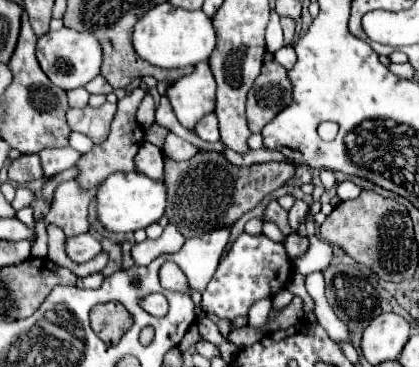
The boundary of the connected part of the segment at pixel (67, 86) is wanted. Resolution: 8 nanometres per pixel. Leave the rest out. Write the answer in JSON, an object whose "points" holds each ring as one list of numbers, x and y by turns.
{"points":[[61,28,57,32,47,32,37,40,37,60,47,74,47,78,63,88,63,90,73,90,79,86,85,86,91,78,99,74,101,68,101,46,99,42,85,32]]}

